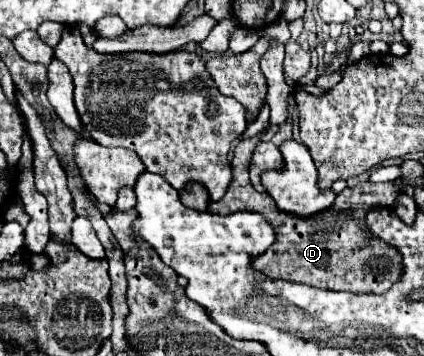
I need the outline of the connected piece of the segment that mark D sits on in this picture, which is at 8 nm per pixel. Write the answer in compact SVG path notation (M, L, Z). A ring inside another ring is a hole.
M261 135L237 143L231 159L233 181L225 197L221 197L221 201L211 203L207 209L211 215L221 215L221 217L239 211L259 213L269 223L273 223L277 241L261 257L253 259L253 269L257 269L269 279L285 279L329 291L349 291L357 295L387 293L403 273L401 253L397 253L393 247L385 243L365 241L365 215L369 215L369 209L379 209L379 207L391 209L397 197L403 193L403 189L397 187L395 183L359 183L353 189L349 187L343 189L337 195L335 203L329 209L325 209L325 213L317 213L313 217L297 217L293 213L281 213L275 207L275 201L267 193L257 193L249 181L247 167L251 161L253 147L259 139Z

